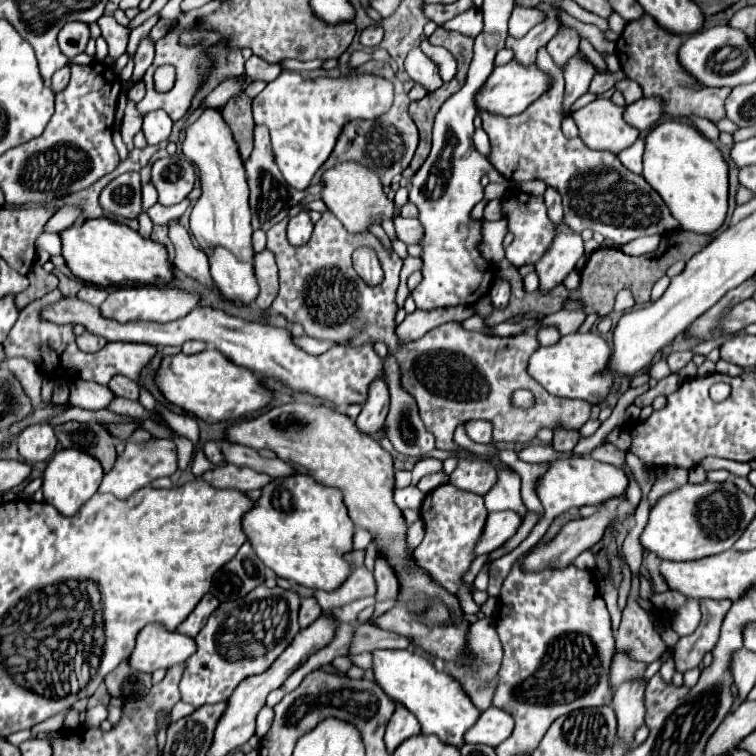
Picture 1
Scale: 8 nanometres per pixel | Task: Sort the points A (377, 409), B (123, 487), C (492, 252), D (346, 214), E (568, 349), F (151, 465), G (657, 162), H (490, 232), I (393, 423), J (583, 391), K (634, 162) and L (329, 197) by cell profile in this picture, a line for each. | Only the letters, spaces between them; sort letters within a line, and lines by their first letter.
A
B F
C H
D L
E J
G
I
K

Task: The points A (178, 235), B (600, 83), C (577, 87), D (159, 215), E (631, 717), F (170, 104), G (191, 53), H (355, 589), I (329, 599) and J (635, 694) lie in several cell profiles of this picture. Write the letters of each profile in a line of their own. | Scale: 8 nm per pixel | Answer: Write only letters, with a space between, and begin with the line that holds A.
A
B
C
D
E J
F G
H I

